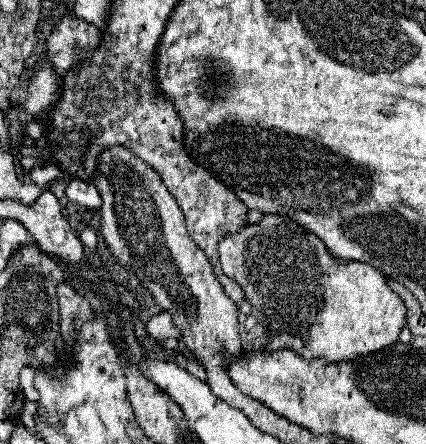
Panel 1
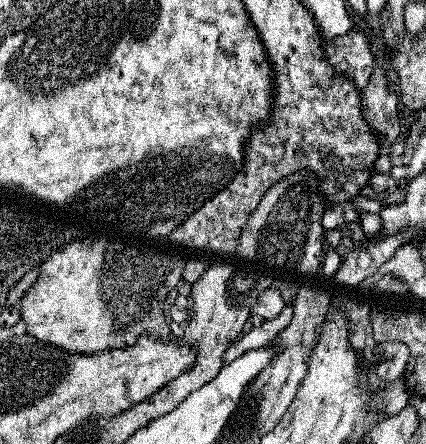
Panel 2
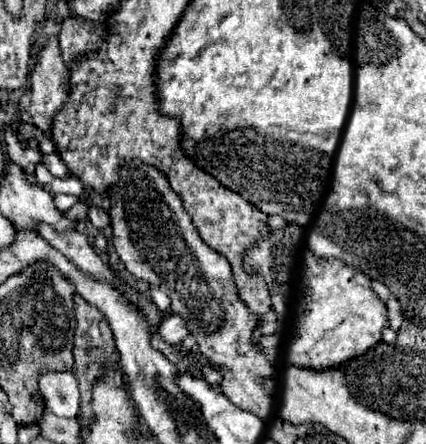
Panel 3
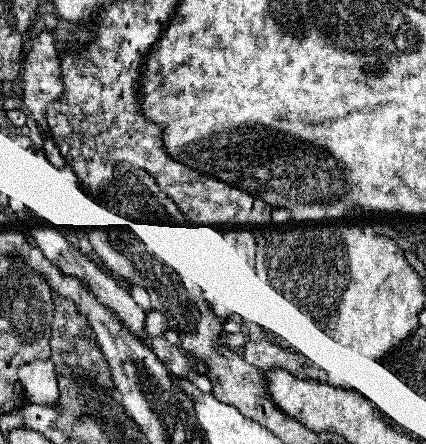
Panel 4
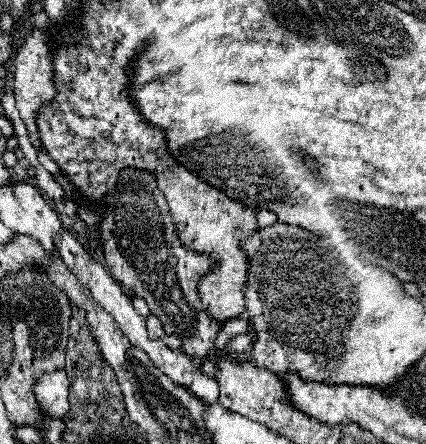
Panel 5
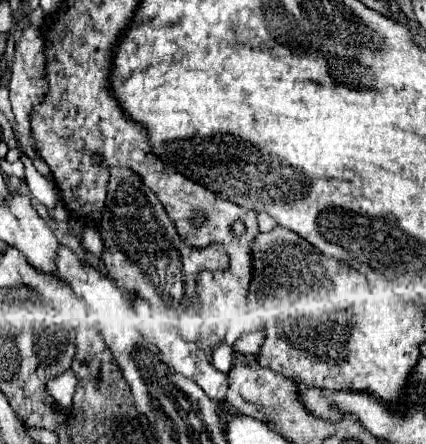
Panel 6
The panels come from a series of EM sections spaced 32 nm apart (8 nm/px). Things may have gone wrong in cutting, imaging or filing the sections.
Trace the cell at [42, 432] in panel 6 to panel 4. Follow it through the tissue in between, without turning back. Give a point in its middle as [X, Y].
[13, 420]

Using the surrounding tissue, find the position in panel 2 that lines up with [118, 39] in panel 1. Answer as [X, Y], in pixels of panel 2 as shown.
[304, 55]

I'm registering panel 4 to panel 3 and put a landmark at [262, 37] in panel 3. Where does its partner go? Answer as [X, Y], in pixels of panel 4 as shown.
[249, 40]

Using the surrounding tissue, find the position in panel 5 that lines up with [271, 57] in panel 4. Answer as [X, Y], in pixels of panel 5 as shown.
[265, 47]

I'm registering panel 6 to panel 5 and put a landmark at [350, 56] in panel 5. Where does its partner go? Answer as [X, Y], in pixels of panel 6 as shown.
[335, 62]

